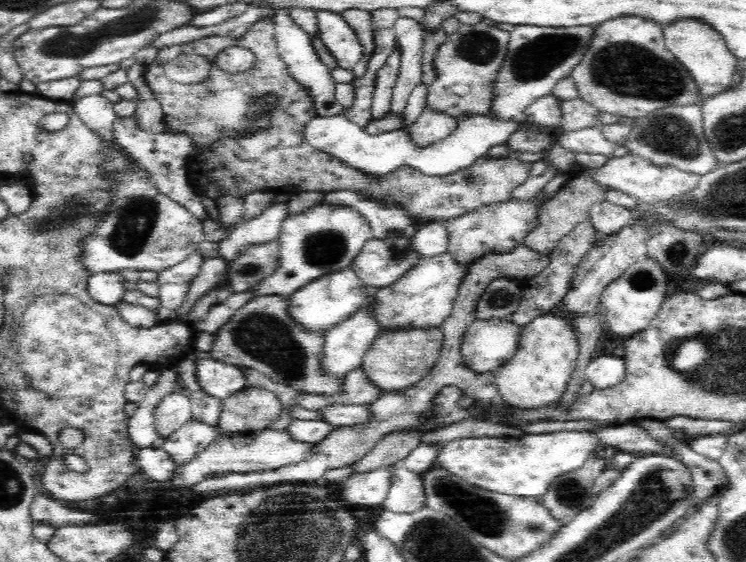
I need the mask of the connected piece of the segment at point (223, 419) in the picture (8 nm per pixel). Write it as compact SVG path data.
M250 387L223 399L217 422L220 434L239 434L270 428L282 405L274 393L259 387Z

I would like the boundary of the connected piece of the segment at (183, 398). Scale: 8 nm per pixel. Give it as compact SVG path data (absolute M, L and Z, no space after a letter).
M186 391L162 398L155 410L156 429L168 437L185 422L192 419L192 403Z

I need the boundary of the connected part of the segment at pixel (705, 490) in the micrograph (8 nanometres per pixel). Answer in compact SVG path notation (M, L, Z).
M654 417L628 421L636 428L648 432L648 436L658 442L664 450L664 455L673 458L675 462L685 466L693 478L695 499L708 498L712 494L720 493L727 484L724 467L719 462L712 462L702 458L691 445L686 445L676 436L676 429L668 427L664 420Z

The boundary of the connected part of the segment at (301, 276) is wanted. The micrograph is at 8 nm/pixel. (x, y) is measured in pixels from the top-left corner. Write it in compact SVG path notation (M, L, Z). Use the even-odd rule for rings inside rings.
M320 204L312 210L290 216L282 226L280 243L280 268L266 278L255 292L261 295L278 295L289 298L310 282L328 274L336 274L354 264L365 243L373 238L369 222L356 209L348 206Z

